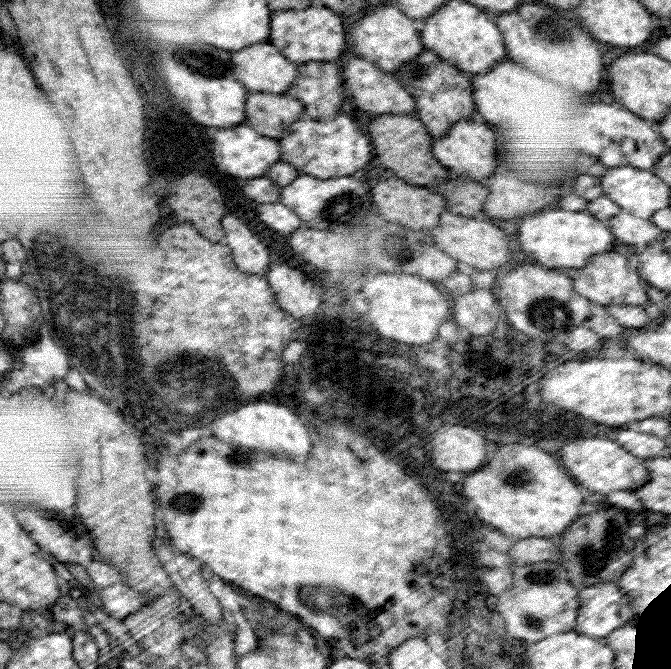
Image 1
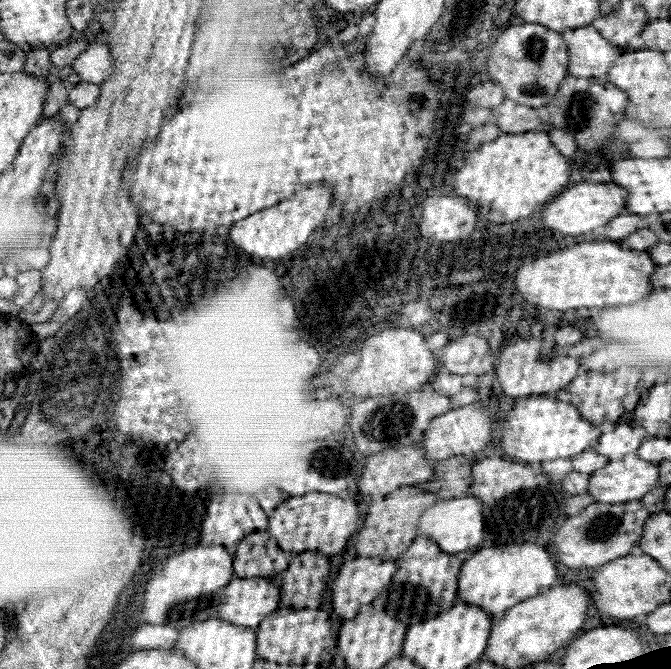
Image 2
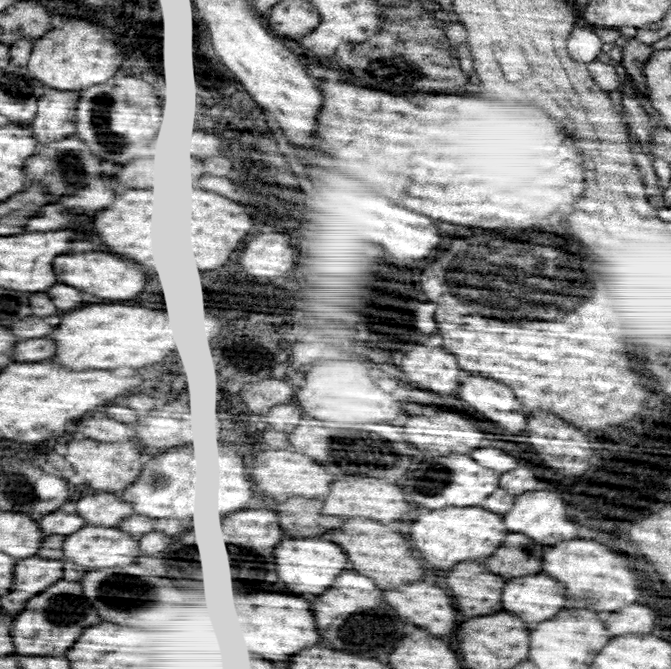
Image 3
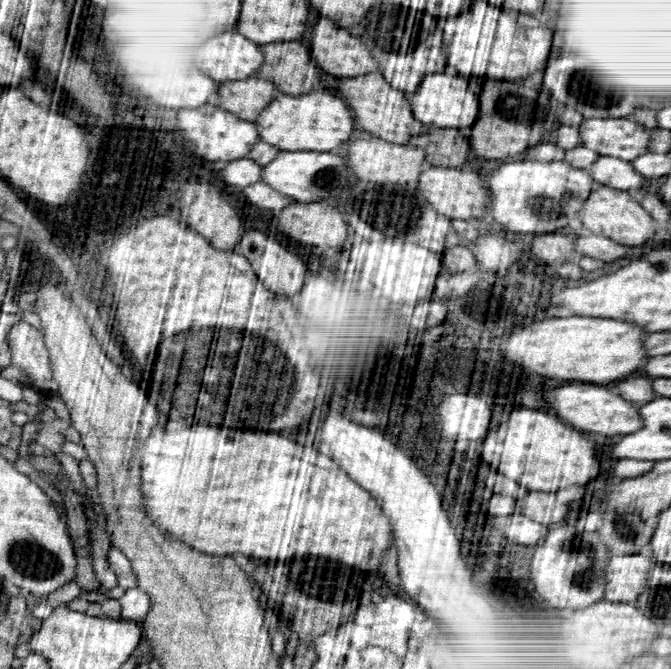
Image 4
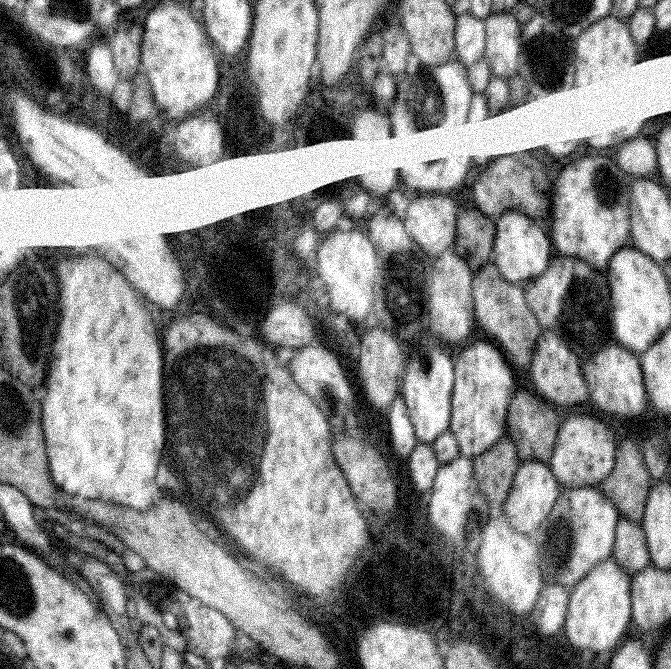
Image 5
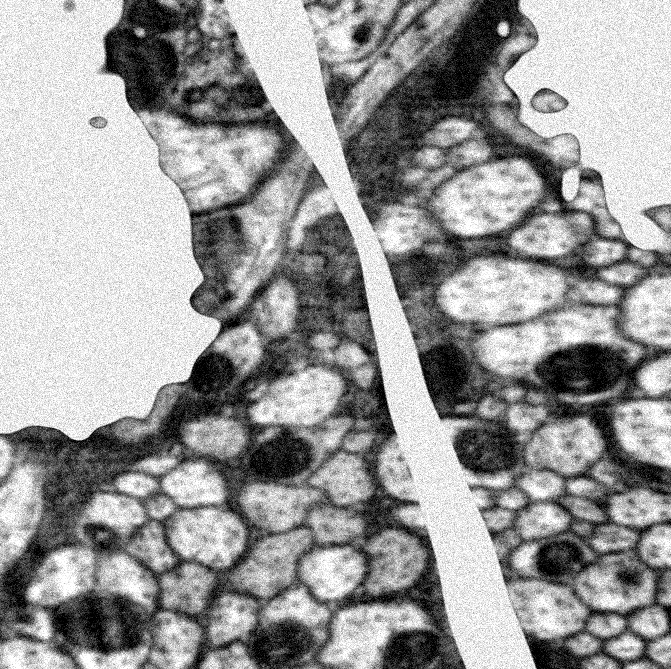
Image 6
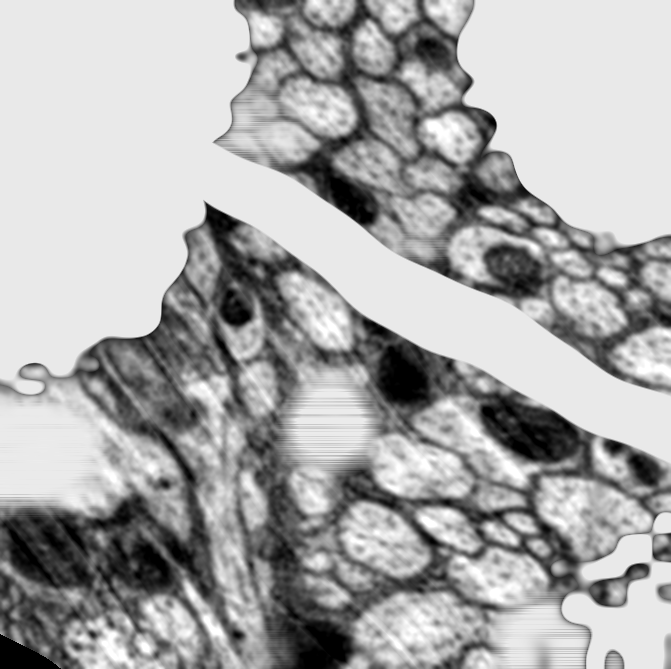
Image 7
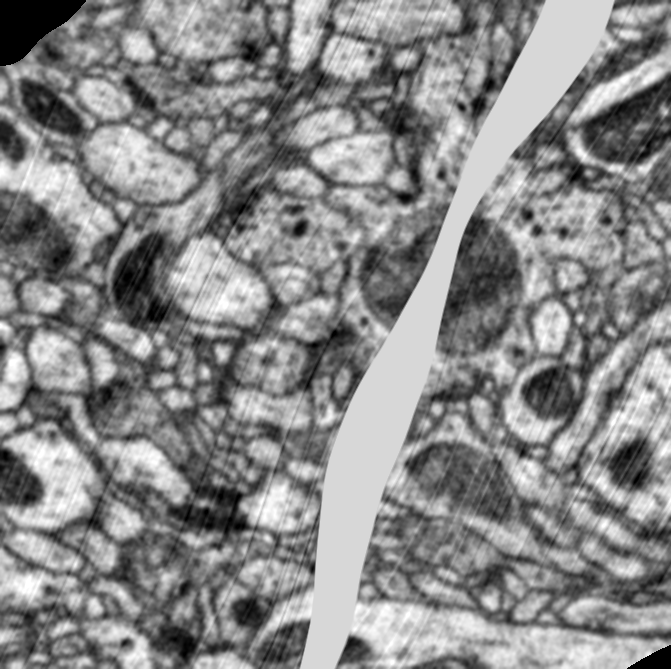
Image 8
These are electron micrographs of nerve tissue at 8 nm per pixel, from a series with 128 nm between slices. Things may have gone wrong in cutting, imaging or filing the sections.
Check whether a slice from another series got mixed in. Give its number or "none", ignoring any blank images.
8

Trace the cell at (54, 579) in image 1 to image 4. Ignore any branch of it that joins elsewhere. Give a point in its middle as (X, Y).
(16, 525)

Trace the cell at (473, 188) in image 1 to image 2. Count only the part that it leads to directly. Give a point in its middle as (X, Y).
(451, 479)

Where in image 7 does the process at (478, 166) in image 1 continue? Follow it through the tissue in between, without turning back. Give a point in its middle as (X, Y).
(451, 134)

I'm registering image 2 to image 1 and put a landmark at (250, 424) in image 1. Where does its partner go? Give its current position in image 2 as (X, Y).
(249, 245)

